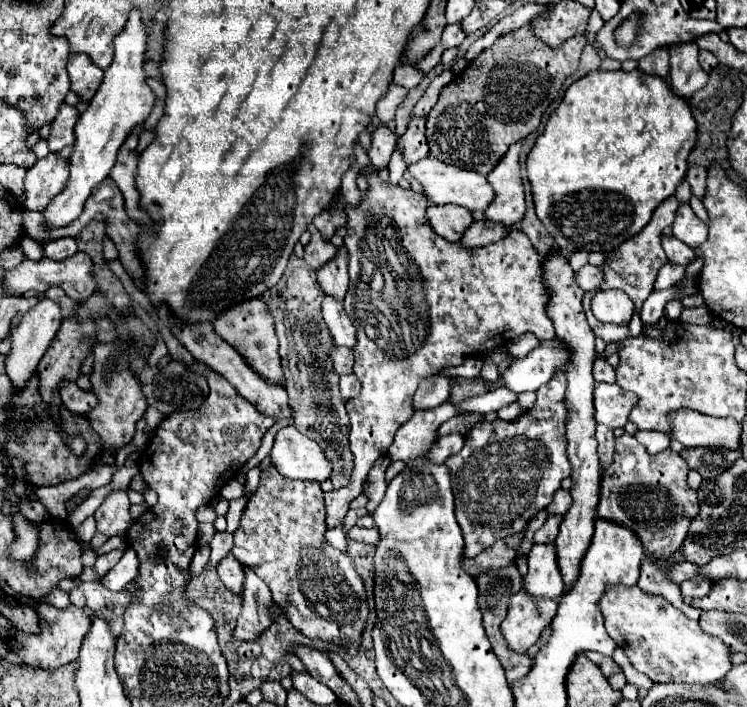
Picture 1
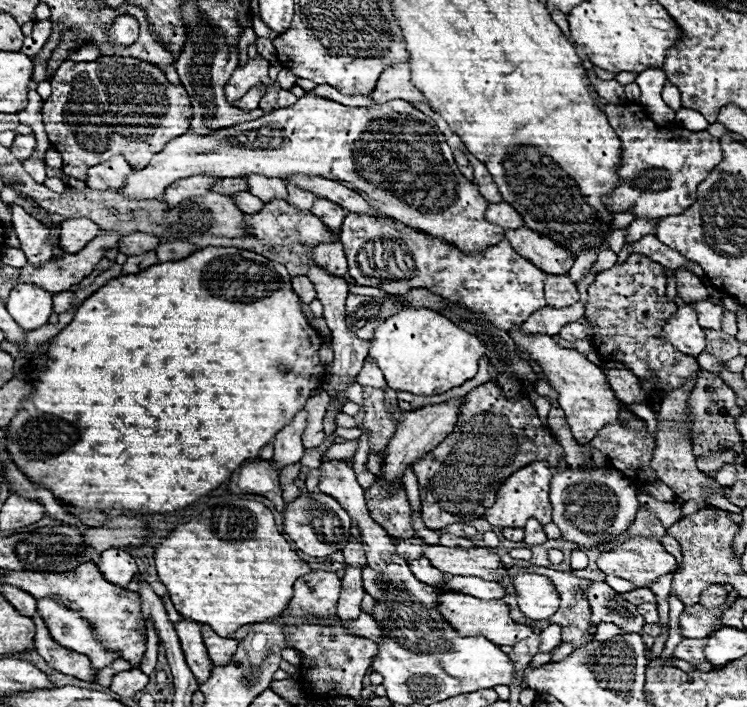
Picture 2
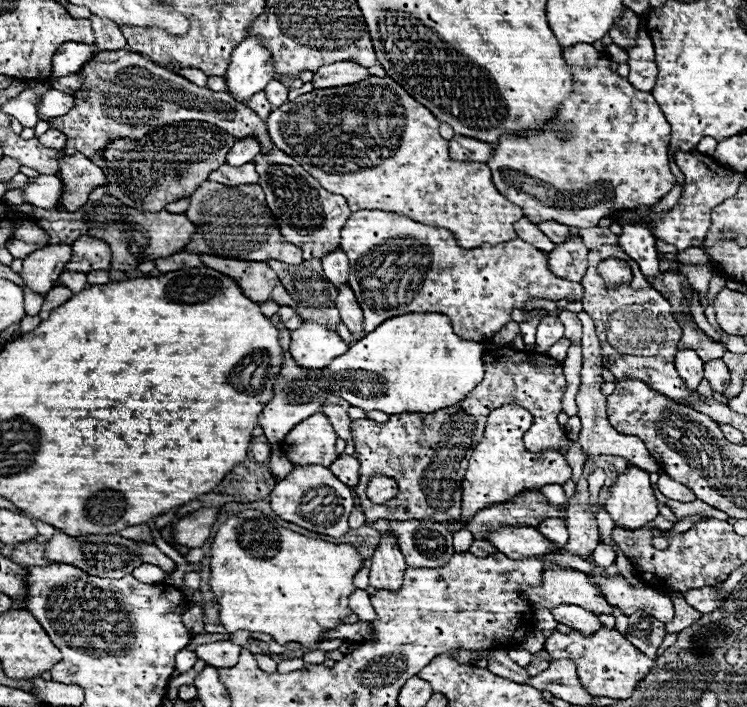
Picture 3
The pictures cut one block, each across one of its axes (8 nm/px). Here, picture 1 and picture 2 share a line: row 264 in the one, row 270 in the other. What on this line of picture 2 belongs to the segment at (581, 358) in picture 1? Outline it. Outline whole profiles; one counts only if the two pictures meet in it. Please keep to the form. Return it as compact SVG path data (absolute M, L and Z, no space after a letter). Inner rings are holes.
M506 230L506 238L522 258L530 260L546 274L566 276L574 264L574 254L562 250L562 246L558 246L558 242L554 242L552 238L534 234L534 230Z

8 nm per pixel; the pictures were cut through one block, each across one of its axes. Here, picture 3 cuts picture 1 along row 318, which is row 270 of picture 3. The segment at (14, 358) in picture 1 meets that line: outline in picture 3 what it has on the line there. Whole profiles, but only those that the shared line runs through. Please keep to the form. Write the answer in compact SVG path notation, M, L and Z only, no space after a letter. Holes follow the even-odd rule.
M48 244L46 248L32 252L20 270L24 286L46 296L56 286L66 262L70 262L70 244Z

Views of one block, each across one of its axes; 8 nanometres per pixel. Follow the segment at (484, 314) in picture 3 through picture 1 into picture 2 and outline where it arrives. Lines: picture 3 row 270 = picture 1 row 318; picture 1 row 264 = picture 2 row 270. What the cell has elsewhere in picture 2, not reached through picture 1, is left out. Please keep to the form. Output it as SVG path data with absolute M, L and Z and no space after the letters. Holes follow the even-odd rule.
M356 212L346 216L340 236L348 256L348 272L356 286L372 286L400 296L412 288L426 288L446 298L448 304L480 312L500 330L520 326L532 312L546 306L546 272L516 254L506 238L490 246L490 250L482 250L482 254L462 254L450 242L442 242L442 238L434 238L402 222L392 222L392 218Z

